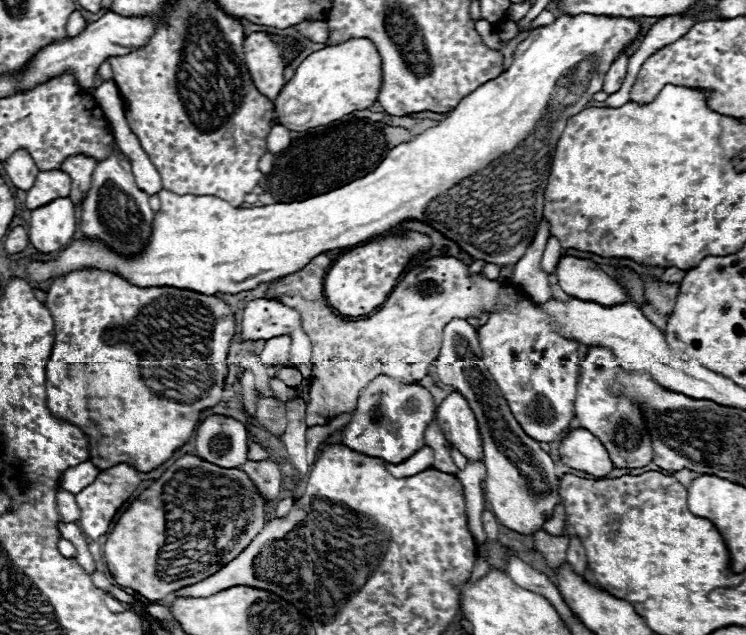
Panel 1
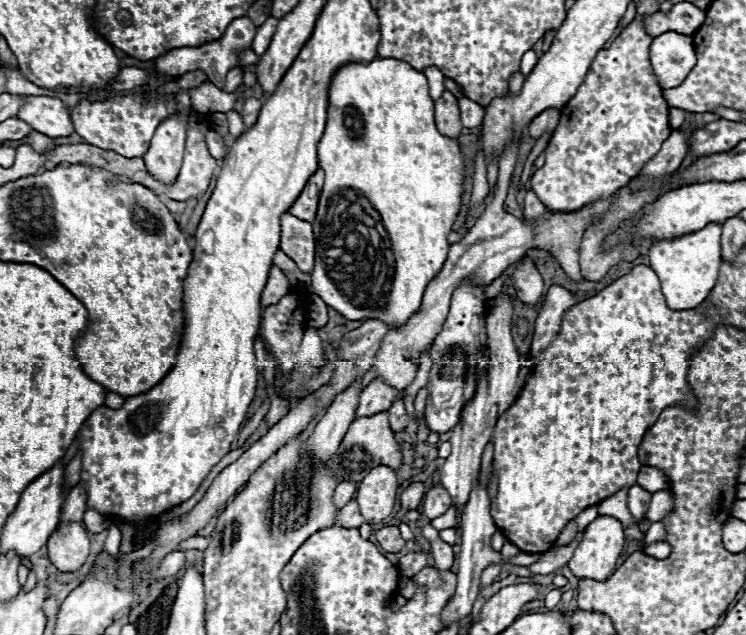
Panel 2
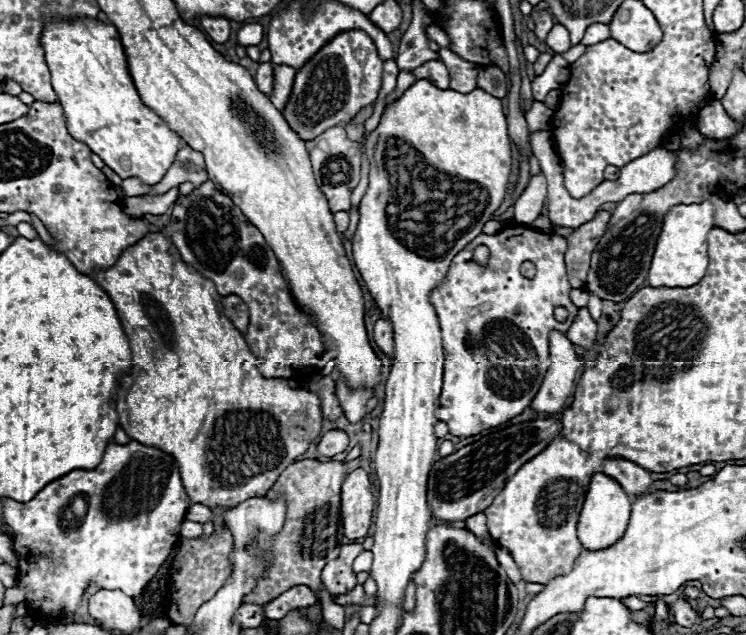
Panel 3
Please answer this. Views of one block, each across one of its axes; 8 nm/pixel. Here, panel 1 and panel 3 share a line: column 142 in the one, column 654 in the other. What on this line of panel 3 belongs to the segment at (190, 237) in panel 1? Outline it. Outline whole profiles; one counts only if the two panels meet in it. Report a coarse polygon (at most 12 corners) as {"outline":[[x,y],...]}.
{"outline":[[676,204],[648,284],[688,288],[708,268],[712,204]]}

